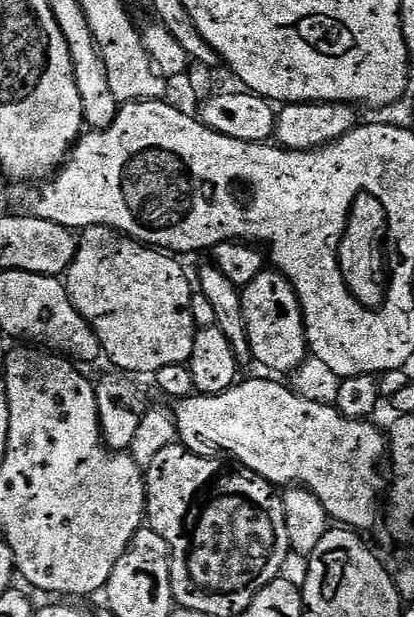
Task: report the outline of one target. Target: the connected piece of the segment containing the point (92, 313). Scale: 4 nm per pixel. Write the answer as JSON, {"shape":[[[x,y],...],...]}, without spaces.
{"shape":[[[93,225],[91,229],[81,230],[78,237],[78,250],[72,259],[70,268],[64,274],[64,284],[66,294],[70,296],[70,302],[76,307],[76,311],[90,324],[96,339],[102,345],[102,351],[105,360],[110,360],[115,370],[121,371],[126,375],[135,375],[134,373],[150,373],[156,375],[160,367],[172,367],[173,365],[184,365],[189,362],[192,355],[192,339],[196,332],[196,326],[192,319],[190,310],[190,294],[192,292],[192,281],[186,278],[186,273],[182,270],[181,260],[175,259],[169,252],[163,251],[157,247],[151,247],[135,241],[132,237],[127,237],[125,233],[118,232],[117,229],[109,229],[107,225]]]}

